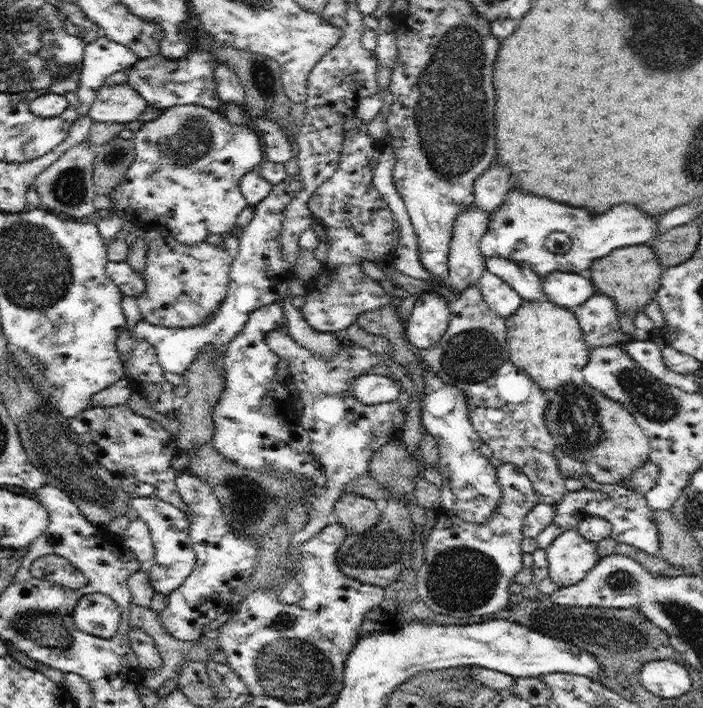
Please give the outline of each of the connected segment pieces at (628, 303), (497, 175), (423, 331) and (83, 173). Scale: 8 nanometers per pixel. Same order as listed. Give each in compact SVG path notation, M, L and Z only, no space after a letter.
M650 244L630 245L614 249L606 257L596 259L588 273L594 289L612 298L617 306L621 329L633 338L635 316L645 312L647 304L656 298L664 267L659 263Z
M494 161L474 183L476 207L490 216L496 213L506 201L511 187L509 186L510 170Z
M425 291L418 296L405 322L407 339L419 349L436 346L449 325L449 306L444 296L434 291Z
M84 141L66 150L64 156L60 156L54 165L36 178L33 187L40 196L42 208L52 214L60 215L64 220L81 220L96 211L93 200L98 192L92 178L96 150L88 141Z

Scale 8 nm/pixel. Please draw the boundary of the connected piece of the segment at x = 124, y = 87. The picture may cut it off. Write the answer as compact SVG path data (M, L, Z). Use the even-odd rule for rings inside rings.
M127 82L104 84L98 91L88 116L98 122L127 123L138 120L147 102Z

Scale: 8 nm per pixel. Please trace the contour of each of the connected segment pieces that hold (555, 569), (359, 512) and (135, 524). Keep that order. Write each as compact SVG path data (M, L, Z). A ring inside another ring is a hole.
M576 528L556 537L546 552L549 577L558 587L580 582L600 559L595 543L580 536Z
M344 491L334 503L333 510L338 522L348 535L362 534L372 528L381 515L382 506L371 498Z
M138 517L129 522L127 529L122 533L122 537L125 545L131 548L138 557L140 561L139 570L148 575L155 561L155 546L148 525Z

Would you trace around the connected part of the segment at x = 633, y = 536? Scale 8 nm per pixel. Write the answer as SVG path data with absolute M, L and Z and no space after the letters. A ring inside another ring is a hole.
M583 474L578 478L585 484L585 488L598 491L600 498L587 502L587 514L598 518L608 519L612 527L611 537L618 543L623 542L652 556L657 555L660 546L659 530L653 519L653 510L648 506L645 495L627 486L622 480L614 484L600 484L592 479L590 474Z

